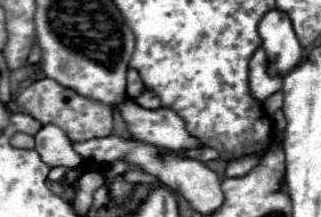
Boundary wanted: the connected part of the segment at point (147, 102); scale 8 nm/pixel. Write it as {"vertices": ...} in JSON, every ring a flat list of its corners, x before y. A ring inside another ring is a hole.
{"vertices":[[145,90,145,92,137,98,137,104,139,104,139,106,143,106,143,108,149,108,149,110,155,110,155,108,159,108,159,106,161,106,159,98,157,98,151,90]]}

